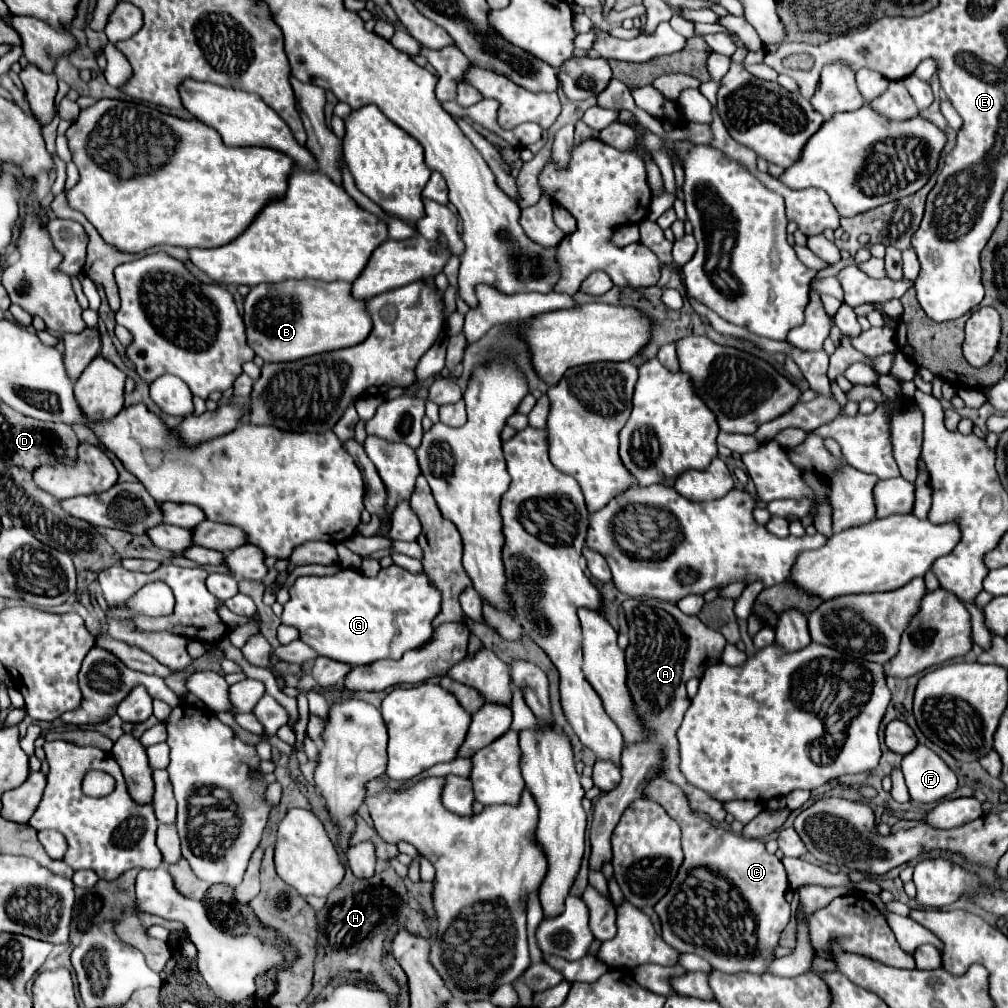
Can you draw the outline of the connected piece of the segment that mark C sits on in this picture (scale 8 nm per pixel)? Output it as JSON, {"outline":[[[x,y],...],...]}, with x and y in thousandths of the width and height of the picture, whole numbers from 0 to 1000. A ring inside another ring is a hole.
{"outline":[[[657,771],[643,777],[641,791],[657,799],[659,805],[677,822],[679,854],[663,886],[649,898],[649,904],[657,916],[659,934],[675,945],[688,945],[698,949],[706,961],[718,965],[758,965],[760,957],[768,951],[768,939],[772,938],[774,926],[784,914],[784,898],[778,892],[778,886],[782,884],[782,871],[776,854],[770,848],[764,848],[756,834],[730,828],[724,823],[706,818],[696,811],[690,811],[685,805],[677,785],[667,781],[667,777]]]}

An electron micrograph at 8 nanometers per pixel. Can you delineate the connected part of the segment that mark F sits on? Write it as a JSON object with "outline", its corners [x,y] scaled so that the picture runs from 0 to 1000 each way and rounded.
{"outline":[[[911,739],[895,753],[895,767],[905,795],[927,797],[948,785],[946,765],[921,741]]]}

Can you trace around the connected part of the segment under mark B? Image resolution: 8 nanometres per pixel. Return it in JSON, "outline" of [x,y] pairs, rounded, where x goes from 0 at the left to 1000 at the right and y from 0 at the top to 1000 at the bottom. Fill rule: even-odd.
{"outline":[[[280,279],[274,283],[254,283],[242,297],[242,322],[246,342],[266,358],[294,358],[298,354],[349,344],[361,338],[369,318],[361,301],[345,297],[347,281],[341,279]]]}

